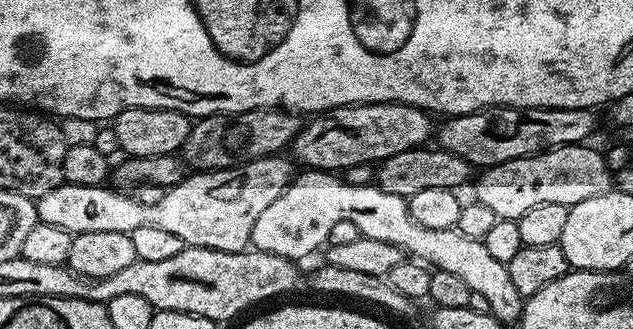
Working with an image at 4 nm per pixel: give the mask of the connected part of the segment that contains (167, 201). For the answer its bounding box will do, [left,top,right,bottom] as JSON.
[35,154,295,252]

